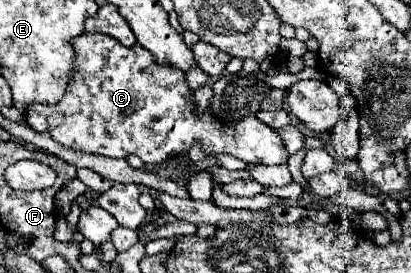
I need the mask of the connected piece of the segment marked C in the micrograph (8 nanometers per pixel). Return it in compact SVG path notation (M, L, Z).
M83 33L77 39L71 39L69 43L75 51L75 69L69 75L67 91L53 105L31 103L27 107L25 121L33 131L37 133L47 131L47 117L51 113L63 113L67 115L67 121L55 127L51 131L51 137L63 147L69 147L79 153L93 153L93 155L113 157L113 159L123 159L129 153L133 153L147 165L161 165L171 157L187 155L189 149L195 143L199 143L205 155L227 153L247 163L261 163L261 165L279 165L287 161L287 149L283 147L279 135L275 135L275 131L267 127L263 121L259 121L255 115L247 115L235 123L223 123L209 111L199 115L193 99L193 91L185 81L185 73L179 71L179 67L159 65L145 47L139 47L139 43L125 47L117 39L99 33Z

